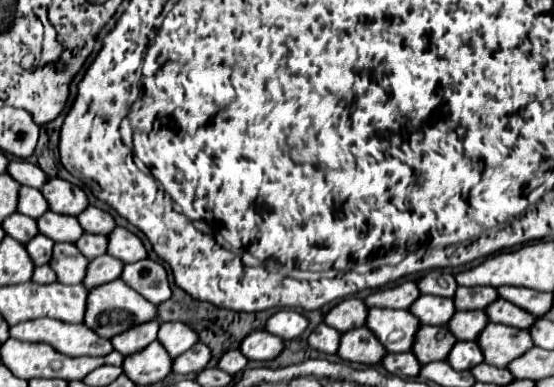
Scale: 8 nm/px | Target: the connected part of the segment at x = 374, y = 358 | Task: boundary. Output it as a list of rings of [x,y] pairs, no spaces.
[[[359,327],[355,331],[347,331],[341,335],[337,355],[345,361],[377,365],[383,361],[383,355],[387,355],[387,349],[375,339],[371,329]]]

